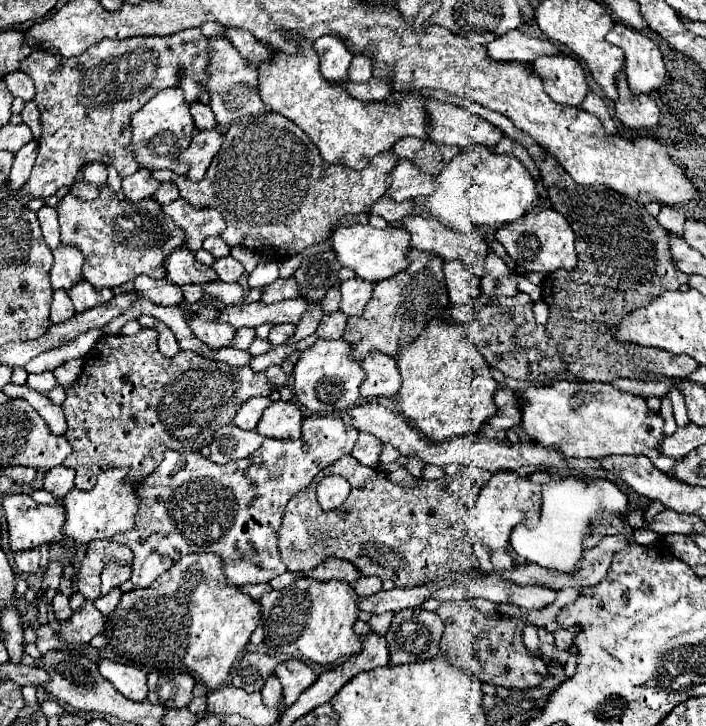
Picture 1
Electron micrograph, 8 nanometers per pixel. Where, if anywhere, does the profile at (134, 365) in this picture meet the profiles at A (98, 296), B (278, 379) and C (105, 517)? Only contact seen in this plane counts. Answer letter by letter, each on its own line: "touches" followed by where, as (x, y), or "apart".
A: apart
B: touches (268, 380)
C: touches (105, 471)

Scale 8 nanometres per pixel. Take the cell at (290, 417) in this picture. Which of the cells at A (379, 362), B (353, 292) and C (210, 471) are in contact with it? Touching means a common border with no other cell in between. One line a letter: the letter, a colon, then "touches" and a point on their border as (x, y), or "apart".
A: apart
B: apart
C: touches (288, 438)

